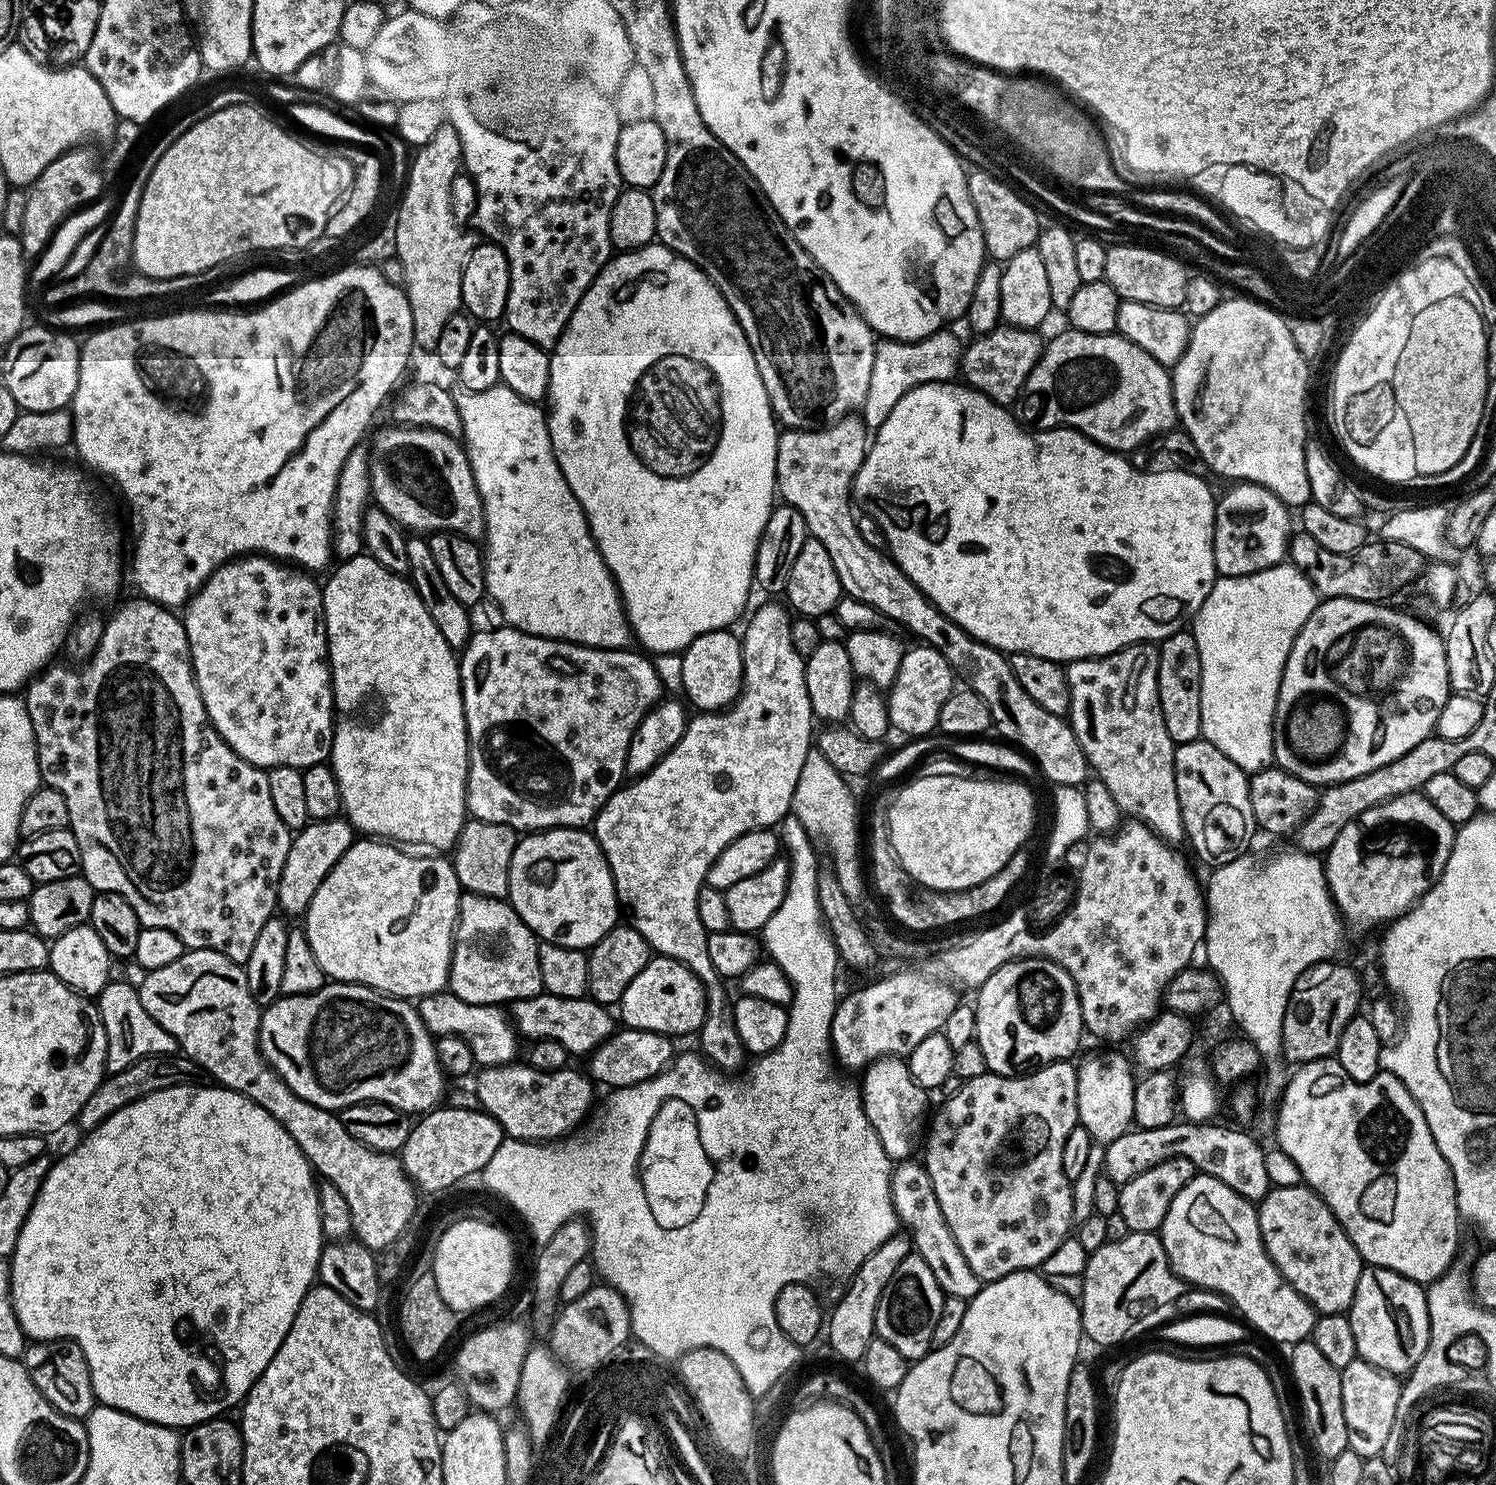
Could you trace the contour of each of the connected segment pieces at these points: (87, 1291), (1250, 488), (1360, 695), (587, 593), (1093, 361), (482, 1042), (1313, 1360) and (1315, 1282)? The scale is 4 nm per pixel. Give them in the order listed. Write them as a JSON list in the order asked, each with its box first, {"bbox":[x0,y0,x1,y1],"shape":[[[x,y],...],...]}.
[{"bbox":[8,1082,326,1430],"shape":[[[196,1082],[190,1086],[170,1086],[166,1090],[146,1094],[146,1098],[138,1098],[134,1102],[130,1102],[126,1106],[122,1106],[122,1110],[114,1110],[114,1114],[110,1114],[110,1118],[106,1118],[98,1127],[83,1137],[84,1141],[73,1152],[66,1153],[60,1161],[57,1159],[42,1182],[42,1190],[38,1190],[38,1198],[34,1198],[34,1206],[30,1206],[30,1214],[26,1218],[26,1222],[22,1222],[22,1234],[18,1234],[18,1246],[14,1246],[14,1254],[10,1257],[8,1265],[14,1314],[18,1314],[18,1322],[29,1341],[73,1340],[82,1350],[84,1360],[88,1364],[92,1389],[100,1404],[110,1406],[114,1410],[122,1410],[134,1418],[142,1418],[146,1422],[154,1422],[177,1430],[187,1430],[207,1420],[223,1417],[228,1408],[239,1405],[248,1395],[248,1391],[256,1385],[256,1380],[264,1373],[266,1366],[270,1366],[270,1358],[274,1358],[278,1346],[282,1346],[282,1342],[294,1322],[294,1314],[298,1314],[298,1306],[302,1306],[302,1298],[306,1298],[306,1294],[317,1283],[320,1270],[320,1251],[326,1243],[320,1221],[320,1207],[318,1206],[318,1180],[314,1175],[312,1165],[302,1154],[295,1138],[265,1108],[258,1106],[258,1102],[223,1086],[200,1087],[204,1086]]]},{"bbox":[1214,482,1294,576],"shape":[[[1236,482],[1231,487],[1216,501],[1214,562],[1217,573],[1220,576],[1245,576],[1281,563],[1288,555],[1288,542],[1294,532],[1288,505],[1257,484]]]},{"bbox":[1272,598,1450,786],"shape":[[[1324,598],[1317,603],[1314,614],[1310,614],[1306,626],[1302,626],[1290,650],[1282,674],[1276,703],[1276,717],[1272,723],[1272,758],[1275,767],[1294,774],[1294,778],[1302,778],[1302,782],[1307,784],[1317,786],[1341,784],[1350,778],[1370,774],[1370,770],[1378,770],[1378,766],[1386,766],[1386,762],[1394,762],[1394,758],[1402,758],[1402,754],[1420,748],[1423,740],[1435,733],[1438,714],[1442,714],[1442,706],[1446,706],[1450,695],[1444,636],[1436,633],[1426,621],[1419,620],[1408,612],[1399,612],[1396,608],[1387,608],[1388,606],[1384,602],[1354,598],[1334,598],[1333,600]]]},{"bbox":[455,382,634,648],"shape":[[[503,382],[490,386],[490,390],[478,390],[477,392],[460,388],[455,393],[455,398],[458,406],[458,418],[462,418],[464,451],[468,453],[474,482],[478,486],[478,494],[484,503],[484,535],[482,537],[484,587],[487,599],[489,601],[492,599],[500,607],[500,612],[504,615],[503,623],[531,636],[545,636],[547,640],[568,640],[572,644],[585,644],[588,648],[628,648],[633,643],[634,637],[632,627],[628,624],[628,616],[624,612],[624,603],[620,601],[620,592],[616,589],[616,579],[606,566],[606,562],[594,542],[588,519],[578,498],[574,498],[574,494],[558,466],[554,446],[550,442],[550,430],[545,409],[539,403],[526,398],[518,398],[518,394],[514,394],[514,390],[510,390],[510,386],[506,386]]]},{"bbox":[1014,330,1178,454],"shape":[[[1075,330],[1067,331],[1058,333],[1053,340],[1049,339],[1045,343],[1044,352],[1040,355],[1040,361],[1034,366],[1034,370],[1030,370],[1030,378],[1026,378],[1024,389],[1020,392],[1020,396],[1014,405],[1014,415],[1021,424],[1032,430],[1059,428],[1061,426],[1073,428],[1074,431],[1082,433],[1083,436],[1089,436],[1093,442],[1101,444],[1103,448],[1121,454],[1128,454],[1131,448],[1136,448],[1139,444],[1145,443],[1144,445],[1147,445],[1153,438],[1173,431],[1177,427],[1178,421],[1174,398],[1172,397],[1172,378],[1169,369],[1164,368],[1158,362],[1154,362],[1154,358],[1150,358],[1150,354],[1146,354],[1146,350],[1138,350],[1138,346],[1134,346],[1134,342],[1130,342],[1126,337],[1119,334],[1099,336],[1098,334],[1086,334]]]},{"bbox":[418,990,521,1068],"shape":[[[445,990],[419,997],[418,1011],[433,1037],[457,1036],[466,1041],[470,1050],[474,1050],[474,1058],[480,1068],[511,1064],[517,1059],[516,1051],[519,1050],[521,1041],[515,1024],[503,1007],[494,1004],[467,1004],[451,990]]]},{"bbox":[1288,1339,1349,1461],"shape":[[[1311,1339],[1291,1345],[1288,1356],[1288,1368],[1292,1371],[1292,1380],[1296,1383],[1296,1392],[1300,1395],[1300,1404],[1304,1407],[1304,1420],[1308,1423],[1308,1436],[1320,1456],[1328,1460],[1339,1461],[1349,1451],[1346,1414],[1342,1414],[1342,1378],[1340,1369],[1335,1368],[1322,1355],[1322,1350]]]},{"bbox":[1256,1183,1366,1316],"shape":[[[1303,1183],[1288,1184],[1285,1188],[1273,1187],[1263,1200],[1259,1201],[1256,1217],[1262,1234],[1262,1242],[1266,1254],[1274,1262],[1284,1280],[1294,1286],[1294,1290],[1304,1300],[1315,1306],[1317,1313],[1334,1316],[1347,1313],[1352,1306],[1352,1299],[1358,1286],[1358,1278],[1366,1265],[1361,1260],[1354,1242],[1346,1234],[1346,1230],[1336,1221],[1336,1216],[1326,1206],[1324,1199]]]}]

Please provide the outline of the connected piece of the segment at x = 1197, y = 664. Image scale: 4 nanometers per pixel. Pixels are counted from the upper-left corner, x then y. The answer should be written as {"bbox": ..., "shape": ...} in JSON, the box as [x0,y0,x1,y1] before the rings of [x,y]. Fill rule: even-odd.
{"bbox":[1158,630,1202,745],"shape":[[[1181,630],[1170,634],[1158,644],[1158,698],[1162,718],[1166,722],[1166,734],[1170,734],[1175,745],[1194,742],[1202,736],[1202,702],[1200,687],[1202,686],[1202,658],[1198,658],[1198,642],[1194,642],[1191,631]]]}

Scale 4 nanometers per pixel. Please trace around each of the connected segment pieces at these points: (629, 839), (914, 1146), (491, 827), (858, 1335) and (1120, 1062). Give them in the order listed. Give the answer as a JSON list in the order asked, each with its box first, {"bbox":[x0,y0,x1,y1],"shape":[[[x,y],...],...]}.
[{"bbox":[594,604,814,1074],"shape":[[[764,604],[747,617],[748,625],[740,642],[744,677],[736,701],[719,712],[693,715],[678,746],[670,749],[647,774],[617,788],[600,807],[594,821],[594,835],[616,881],[616,898],[623,915],[628,915],[627,923],[646,938],[653,953],[682,962],[704,983],[706,1016],[698,1033],[699,1051],[712,1067],[725,1074],[735,1073],[735,1068],[743,1069],[746,1053],[734,1026],[725,981],[714,970],[714,962],[710,962],[709,932],[698,918],[698,894],[705,887],[710,866],[734,838],[756,828],[771,829],[791,813],[802,762],[814,748],[814,717],[806,690],[805,657],[794,646],[793,617],[780,604]]]},{"bbox":[859,1056,930,1162],"shape":[[[881,1056],[878,1060],[873,1060],[867,1068],[863,1069],[864,1084],[859,1085],[860,1096],[864,1100],[866,1118],[870,1118],[870,1126],[878,1134],[878,1142],[882,1142],[882,1150],[886,1150],[889,1160],[893,1162],[908,1162],[917,1155],[922,1141],[926,1136],[926,1125],[930,1120],[930,1108],[928,1112],[929,1093],[916,1083],[916,1079],[910,1074],[907,1059],[899,1056]]]},{"bbox":[451,818,518,900],"shape":[[[475,818],[465,819],[460,837],[456,840],[456,847],[451,853],[452,869],[456,871],[456,877],[464,892],[482,894],[486,898],[503,900],[507,897],[510,886],[510,858],[514,858],[514,850],[518,843],[517,829],[506,826],[502,822],[486,822]]]},{"bbox":[826,1234,913,1361],"shape":[[[897,1234],[882,1242],[882,1246],[878,1246],[878,1250],[874,1250],[874,1254],[870,1254],[870,1258],[862,1262],[862,1266],[858,1266],[851,1280],[847,1281],[845,1288],[848,1289],[827,1313],[826,1340],[828,1336],[829,1346],[844,1360],[863,1361],[866,1346],[870,1346],[870,1342],[876,1336],[876,1311],[882,1298],[882,1290],[886,1290],[886,1282],[894,1278],[894,1270],[898,1270],[902,1258],[906,1258],[913,1251],[911,1239],[903,1235]]]},{"bbox":[1076,1050,1136,1145],"shape":[[[1118,1050],[1108,1051],[1112,1052],[1087,1055],[1090,1057],[1080,1062],[1076,1071],[1079,1125],[1090,1133],[1095,1143],[1101,1145],[1106,1145],[1129,1131],[1135,1112],[1136,1084],[1127,1067],[1130,1065],[1129,1057],[1116,1052]]]}]

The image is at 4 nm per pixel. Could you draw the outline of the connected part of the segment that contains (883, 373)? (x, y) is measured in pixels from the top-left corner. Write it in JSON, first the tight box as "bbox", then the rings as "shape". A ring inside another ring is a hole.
{"bbox":[860,330,963,430],"shape":[[[941,330],[926,339],[915,341],[889,340],[877,341],[873,369],[870,372],[869,389],[860,409],[861,420],[870,430],[880,428],[898,399],[916,385],[931,381],[951,381],[959,371],[959,361],[963,356],[963,343],[952,330]]]}

